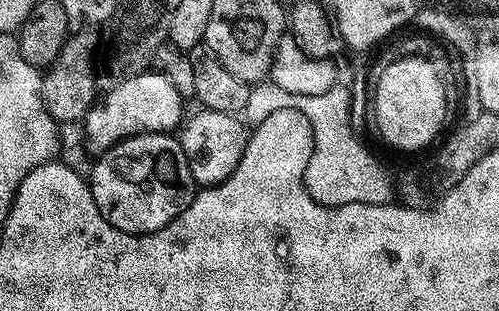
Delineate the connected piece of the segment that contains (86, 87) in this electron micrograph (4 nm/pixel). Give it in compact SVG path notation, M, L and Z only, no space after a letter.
M81 28L70 33L66 38L63 48L53 65L48 67L47 73L41 79L41 95L47 112L52 116L54 122L80 123L85 113L93 105L99 94L97 85L98 71L93 70L93 57L99 54L99 34L93 28Z

